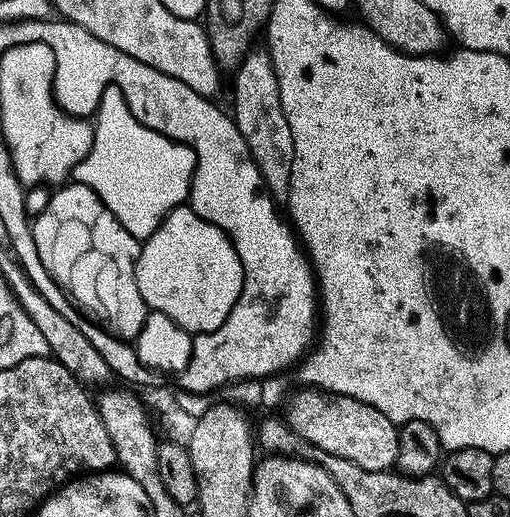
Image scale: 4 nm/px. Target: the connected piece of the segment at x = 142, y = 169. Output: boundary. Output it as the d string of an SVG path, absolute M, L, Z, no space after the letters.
M110 86L100 100L95 119L95 139L89 156L75 169L74 181L80 186L93 188L93 192L103 202L104 208L114 216L136 240L143 244L154 236L163 222L175 209L182 207L190 199L191 185L195 183L197 156L190 146L166 138L158 130L145 128L129 108L121 88Z

